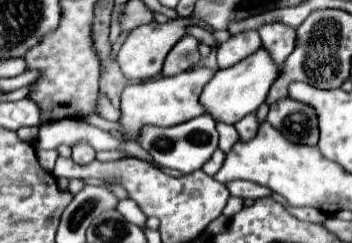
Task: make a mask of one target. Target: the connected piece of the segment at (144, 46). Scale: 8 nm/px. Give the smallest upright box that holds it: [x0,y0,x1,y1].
[117,20,191,80]

